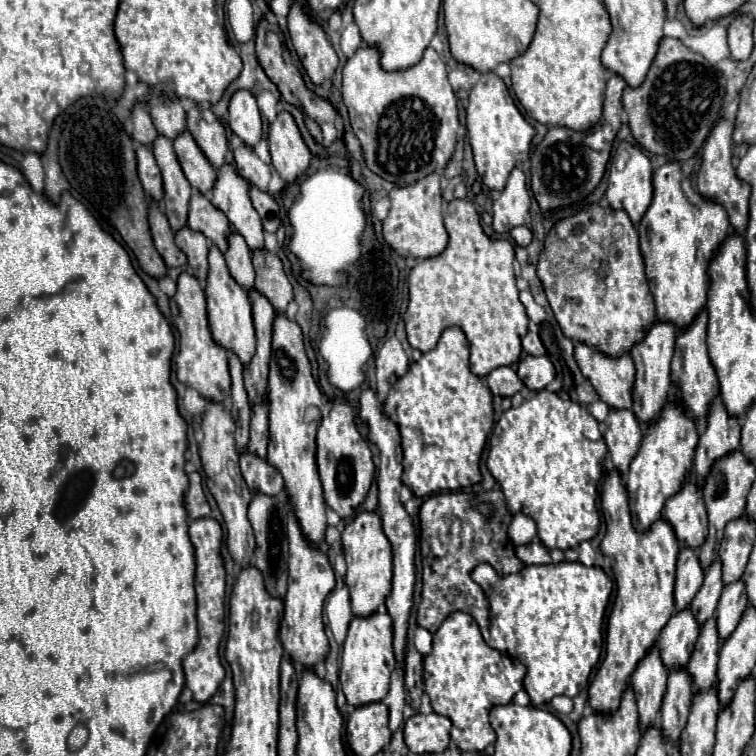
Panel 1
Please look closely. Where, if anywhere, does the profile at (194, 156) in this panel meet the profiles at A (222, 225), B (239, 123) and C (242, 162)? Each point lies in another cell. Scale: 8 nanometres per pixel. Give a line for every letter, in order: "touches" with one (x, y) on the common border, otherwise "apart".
A: touches (200, 192)
B: apart
C: apart

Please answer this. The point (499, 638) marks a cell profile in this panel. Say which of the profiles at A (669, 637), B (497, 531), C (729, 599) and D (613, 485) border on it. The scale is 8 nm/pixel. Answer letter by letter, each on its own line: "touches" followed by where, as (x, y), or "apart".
A: apart
B: touches (482, 587)
C: apart
D: touches (589, 681)

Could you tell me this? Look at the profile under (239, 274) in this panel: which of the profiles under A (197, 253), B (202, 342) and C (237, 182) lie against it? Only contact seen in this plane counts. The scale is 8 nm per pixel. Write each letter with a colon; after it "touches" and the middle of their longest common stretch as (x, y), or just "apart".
A: apart
B: apart
C: touches (244, 239)

